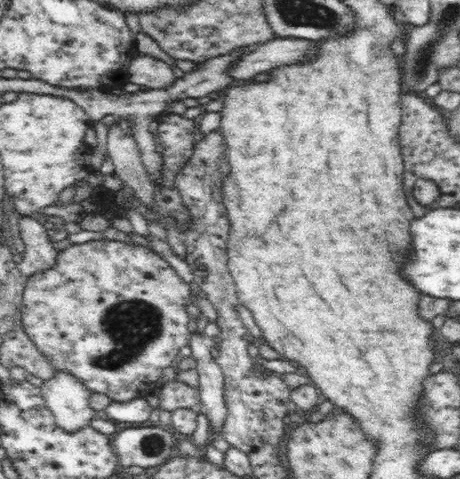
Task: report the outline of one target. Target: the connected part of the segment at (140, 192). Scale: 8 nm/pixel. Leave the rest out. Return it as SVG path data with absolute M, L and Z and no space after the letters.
M118 122L108 131L107 149L115 165L115 173L122 179L134 196L152 209L154 207L154 186L142 164L141 153L132 136L126 135Z

